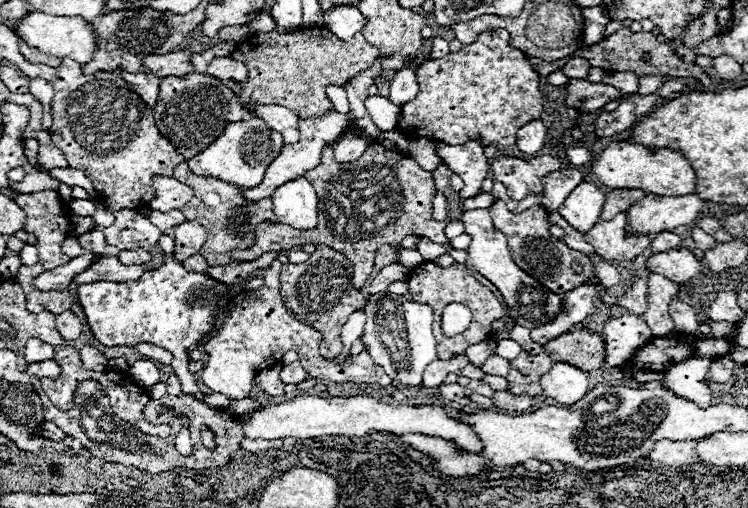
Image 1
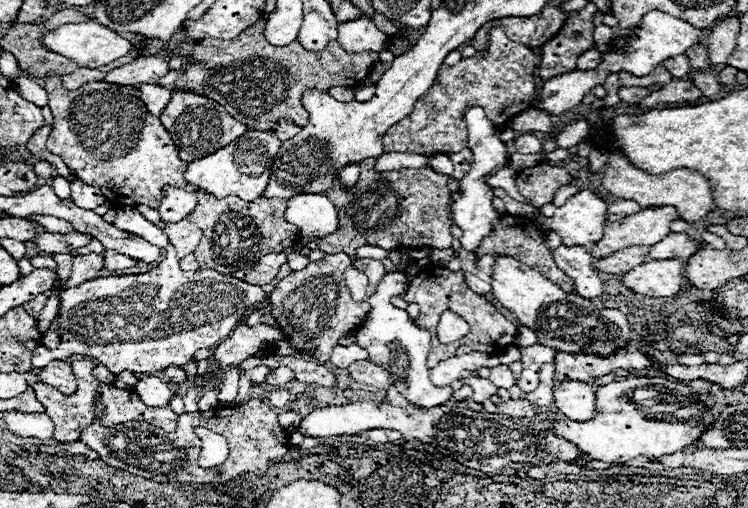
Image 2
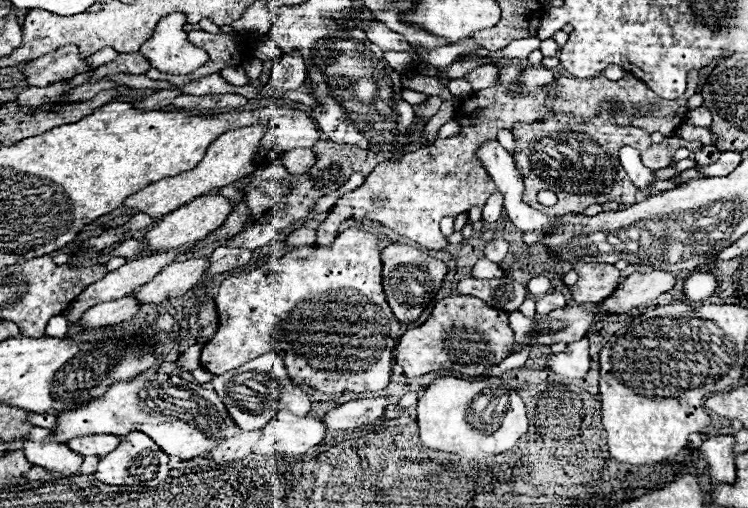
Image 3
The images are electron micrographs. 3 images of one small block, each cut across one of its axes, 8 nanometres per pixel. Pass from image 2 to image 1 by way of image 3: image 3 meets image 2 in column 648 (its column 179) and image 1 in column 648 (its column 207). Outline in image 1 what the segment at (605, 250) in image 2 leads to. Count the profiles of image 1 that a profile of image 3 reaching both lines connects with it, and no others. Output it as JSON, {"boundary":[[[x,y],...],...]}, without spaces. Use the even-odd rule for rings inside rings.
{"boundary":[[[648,194],[628,210],[628,234],[654,236],[676,226],[688,226],[698,218],[706,202],[696,194],[656,196]]]}

